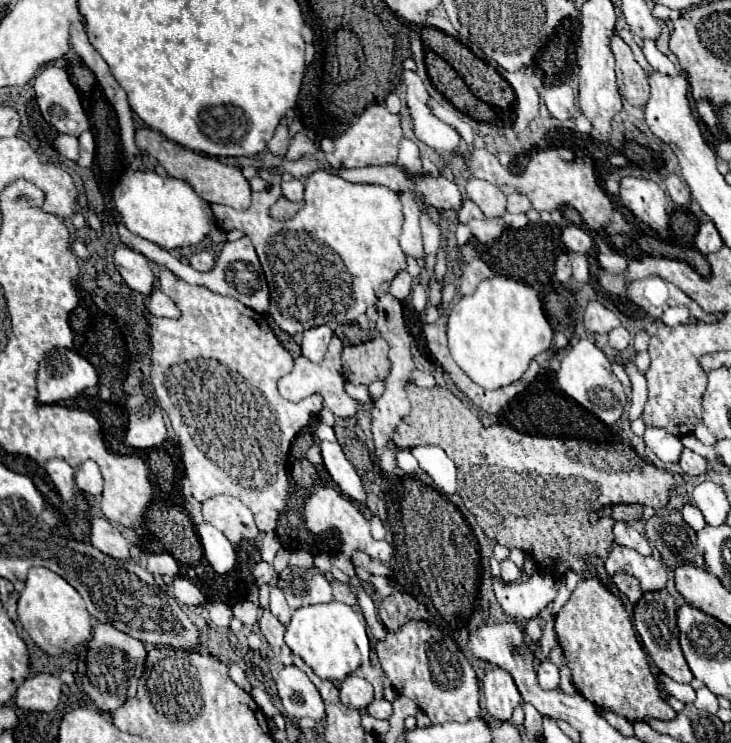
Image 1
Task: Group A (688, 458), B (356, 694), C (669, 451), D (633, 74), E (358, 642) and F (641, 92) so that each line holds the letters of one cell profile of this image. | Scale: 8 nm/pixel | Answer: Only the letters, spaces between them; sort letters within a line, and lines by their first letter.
A
B
C
D F
E

